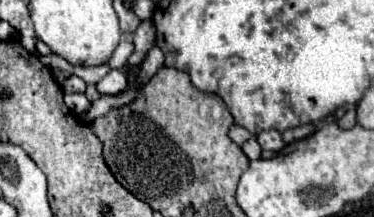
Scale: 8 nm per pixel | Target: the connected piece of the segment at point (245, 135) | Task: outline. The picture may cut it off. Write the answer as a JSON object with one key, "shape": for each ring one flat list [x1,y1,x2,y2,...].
{"shape":[[233,126,233,128,229,128,229,138,235,142,235,144,243,144,245,140,249,140,253,134,249,132,249,130,245,130,245,128,241,128,241,126]]}

